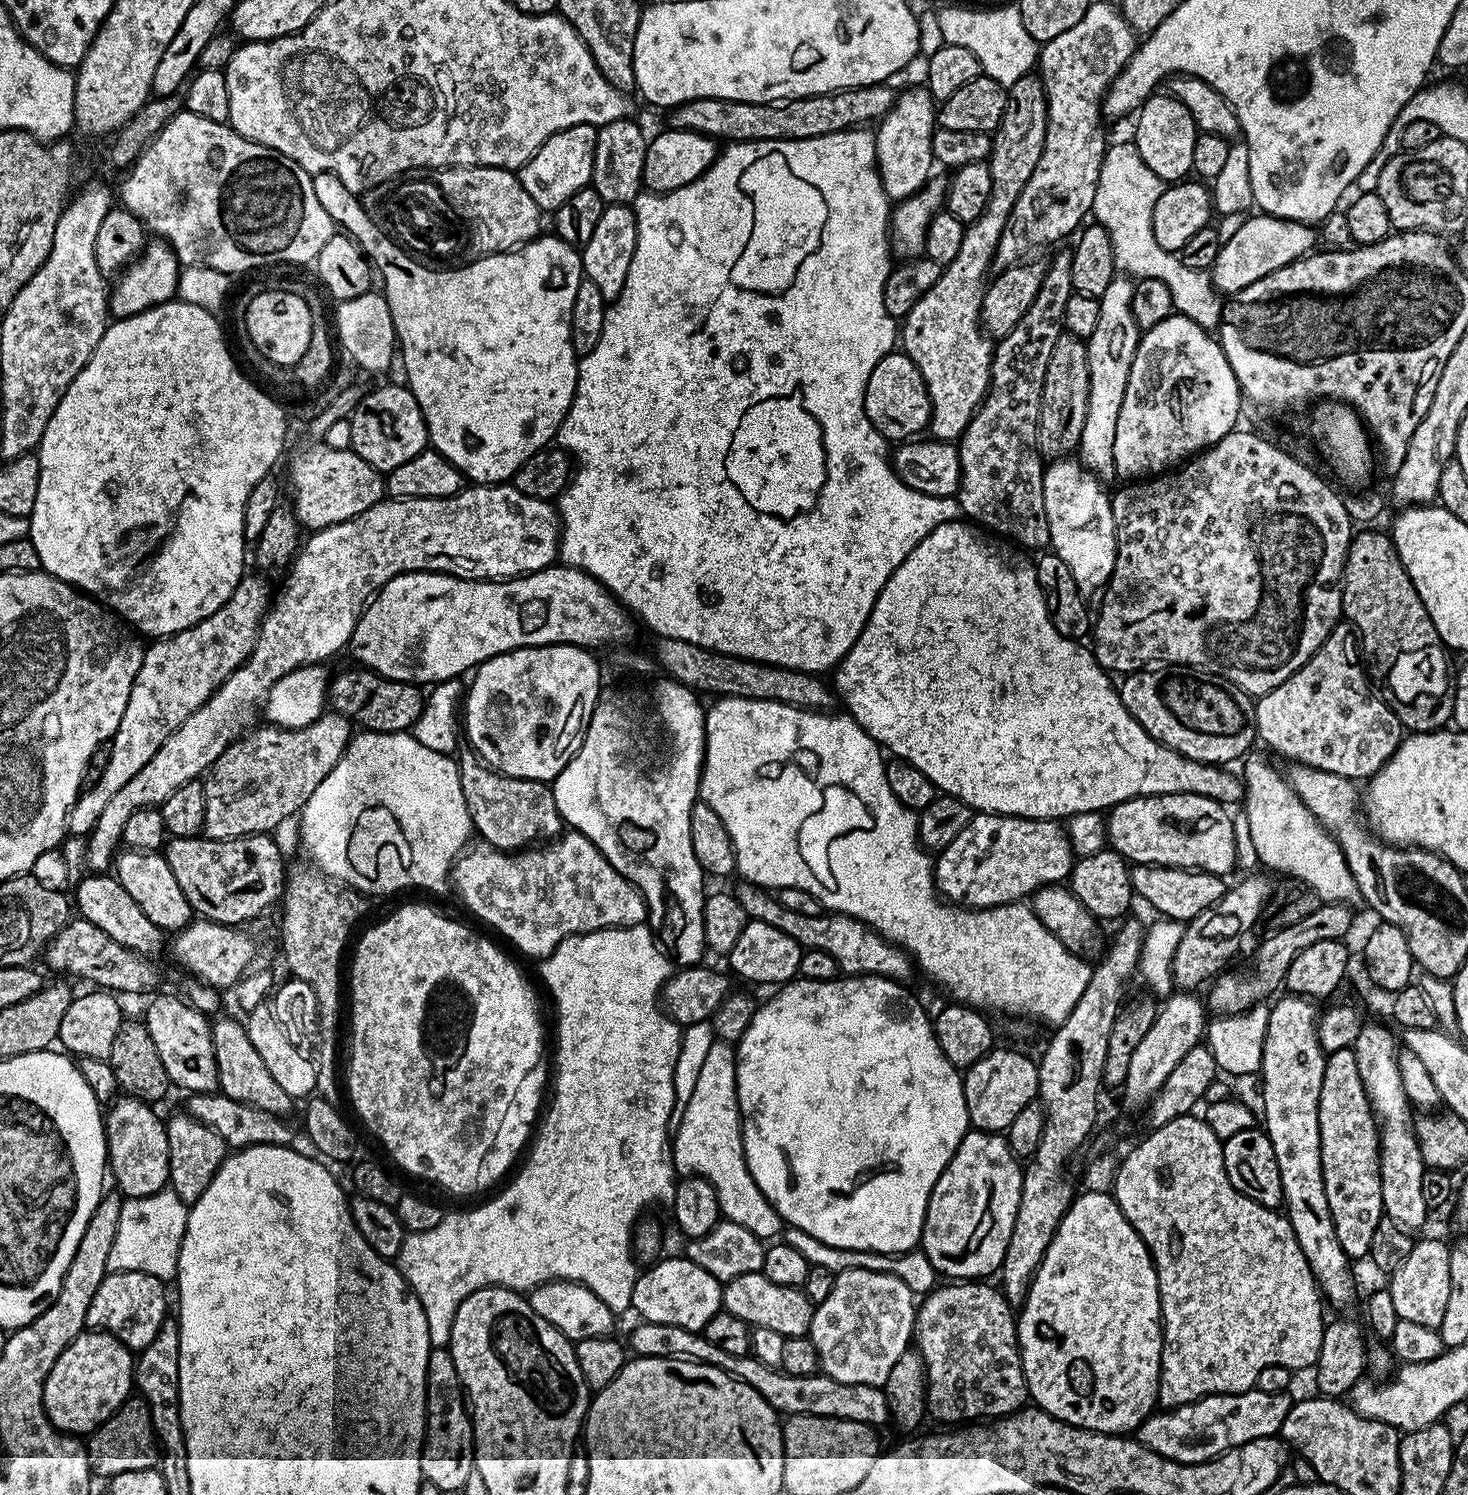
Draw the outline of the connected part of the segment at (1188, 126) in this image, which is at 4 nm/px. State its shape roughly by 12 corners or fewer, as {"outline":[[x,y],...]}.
{"outline":[[1171,94],[1140,105],[1134,143],[1165,182],[1192,172],[1198,129]]}

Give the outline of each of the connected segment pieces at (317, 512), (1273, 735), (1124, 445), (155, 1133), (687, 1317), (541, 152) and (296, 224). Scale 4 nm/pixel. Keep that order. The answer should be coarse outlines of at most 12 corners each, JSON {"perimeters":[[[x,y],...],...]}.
{"perimeters":[[[322,442],[288,464],[305,529],[346,522],[385,499],[385,477]],[[1337,623],[1256,735],[1288,762],[1364,782],[1400,720]],[[1179,314],[1141,335],[1116,476],[1155,478],[1237,427],[1220,341]],[[121,1095],[106,1112],[115,1187],[142,1198],[169,1187],[162,1116]],[[690,1259],[637,1275],[641,1321],[703,1333],[721,1281]],[[595,124],[570,126],[518,170],[526,194],[555,210],[589,187]],[[180,111],[119,203],[184,266],[311,265],[313,173]]]}

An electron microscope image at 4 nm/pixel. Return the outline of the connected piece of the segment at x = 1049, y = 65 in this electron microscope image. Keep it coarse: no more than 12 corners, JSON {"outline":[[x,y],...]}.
{"outline":[[1115,3],[1043,41],[1042,158],[993,269],[1089,219],[1104,95],[1137,47]]}

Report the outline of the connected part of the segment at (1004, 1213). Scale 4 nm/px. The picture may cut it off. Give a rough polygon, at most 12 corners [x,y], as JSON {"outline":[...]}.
{"outline":[[967,1132],[930,1194],[922,1251],[941,1277],[999,1269],[1021,1161]]}

